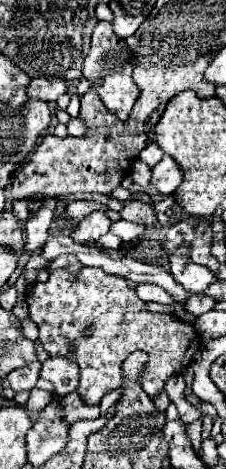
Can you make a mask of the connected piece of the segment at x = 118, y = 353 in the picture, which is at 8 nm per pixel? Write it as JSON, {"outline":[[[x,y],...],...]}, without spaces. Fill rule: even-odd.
{"outline":[[[60,268],[52,272],[46,282],[34,284],[26,294],[26,302],[30,308],[30,320],[36,322],[36,326],[40,328],[40,344],[50,354],[50,358],[64,356],[80,366],[80,384],[76,392],[88,406],[98,406],[104,394],[120,386],[122,378],[120,364],[130,352],[134,350],[148,352],[150,360],[146,368],[146,394],[154,398],[164,390],[164,384],[170,376],[180,374],[188,364],[192,364],[194,354],[198,352],[200,346],[200,338],[190,322],[182,322],[172,314],[148,312],[144,308],[144,302],[136,296],[134,288],[128,288],[124,278],[114,274],[104,274],[104,270],[100,268],[82,268],[78,274]],[[68,342],[76,344],[74,350],[68,348]]]}

